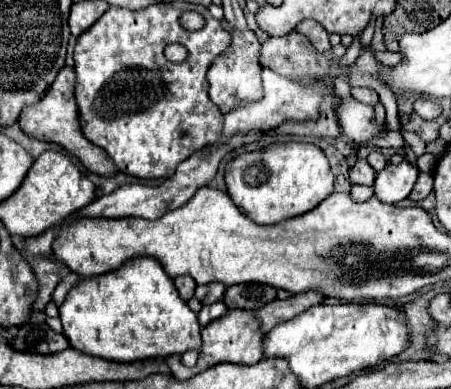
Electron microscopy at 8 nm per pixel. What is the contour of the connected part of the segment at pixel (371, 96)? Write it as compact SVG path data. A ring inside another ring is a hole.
M352 87L351 94L353 94L359 102L363 102L363 104L368 104L373 107L377 104L377 100L379 100L377 92L367 87Z

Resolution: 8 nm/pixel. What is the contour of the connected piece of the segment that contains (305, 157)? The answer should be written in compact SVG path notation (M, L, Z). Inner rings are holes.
M283 142L263 152L245 152L225 168L227 194L233 204L257 224L277 224L301 216L321 204L333 192L335 176L321 148L307 142Z

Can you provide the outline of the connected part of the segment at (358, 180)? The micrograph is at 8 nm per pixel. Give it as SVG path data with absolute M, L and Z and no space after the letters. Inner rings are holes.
M357 160L357 164L349 170L349 180L351 184L359 184L359 186L373 186L375 170L365 160Z

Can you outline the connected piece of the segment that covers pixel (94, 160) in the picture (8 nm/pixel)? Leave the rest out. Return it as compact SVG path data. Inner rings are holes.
M65 66L65 68L57 74L57 78L55 78L55 82L51 84L51 88L47 90L47 94L45 94L39 102L23 108L23 114L19 116L19 126L21 126L21 130L23 130L27 136L31 136L31 138L45 140L45 142L55 142L55 144L63 146L67 152L71 152L73 156L77 156L79 162L81 162L89 172L99 174L99 176L113 176L115 172L109 172L109 170L113 170L113 168L109 168L109 166L111 166L111 160L109 160L109 156L105 154L105 150L101 150L99 146L91 144L91 142L83 136L83 132L81 132L79 112L77 112L77 102L75 102L75 92L73 92L73 90L75 90L75 70Z

